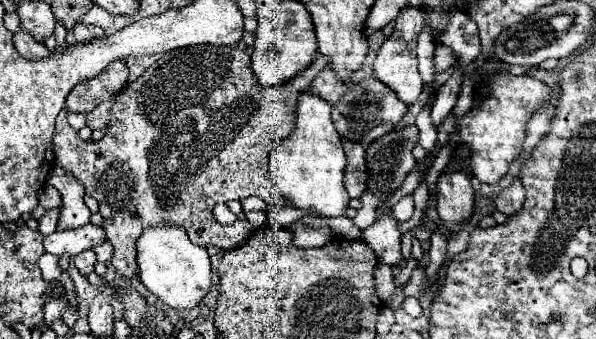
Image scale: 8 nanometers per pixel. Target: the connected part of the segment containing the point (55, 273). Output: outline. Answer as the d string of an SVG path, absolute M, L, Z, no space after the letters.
M44 254L44 256L38 260L38 266L40 266L40 270L42 270L42 278L44 278L46 282L56 282L56 280L58 280L58 282L64 286L66 296L68 296L68 298L72 298L70 302L74 302L74 304L72 304L72 308L76 308L76 306L78 306L78 302L76 302L74 286L72 286L72 282L70 282L68 274L66 274L66 272L62 272L62 270L58 268L58 258L56 258L56 256L52 256L52 254Z

